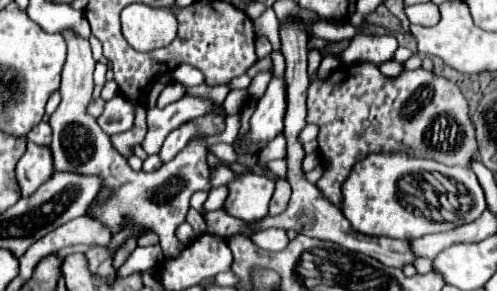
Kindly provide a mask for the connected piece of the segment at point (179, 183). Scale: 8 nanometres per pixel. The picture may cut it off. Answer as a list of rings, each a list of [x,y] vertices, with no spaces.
[[[66,29],[62,31],[62,37],[68,45],[68,57],[62,69],[62,83],[60,83],[60,105],[50,115],[50,127],[52,127],[52,157],[54,157],[54,169],[66,169],[74,173],[100,173],[104,179],[104,185],[112,187],[112,197],[98,209],[88,211],[98,221],[102,221],[106,227],[110,227],[112,233],[120,231],[120,223],[128,217],[134,221],[134,225],[146,225],[152,227],[154,233],[160,237],[160,247],[164,249],[164,257],[174,257],[184,247],[174,231],[176,227],[186,219],[186,213],[190,209],[190,197],[196,191],[210,191],[208,177],[210,167],[206,163],[206,143],[202,135],[196,135],[188,141],[188,145],[170,161],[164,163],[154,173],[142,173],[130,169],[126,157],[118,153],[110,141],[110,137],[100,129],[96,119],[86,115],[86,107],[92,99],[92,73],[94,73],[94,59],[90,53],[88,39],[78,37],[74,31]]]

